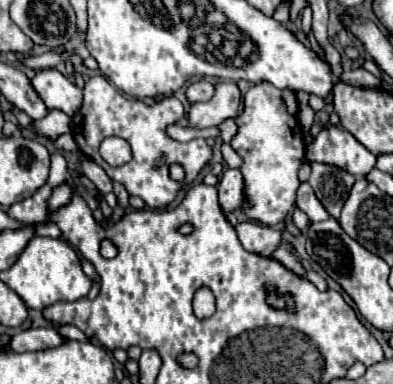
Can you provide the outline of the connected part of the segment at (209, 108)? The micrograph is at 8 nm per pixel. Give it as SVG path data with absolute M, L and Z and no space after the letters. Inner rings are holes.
M228 81L216 85L214 97L210 101L198 101L190 107L188 119L192 127L214 127L224 119L236 117L240 107L240 91L238 85Z

